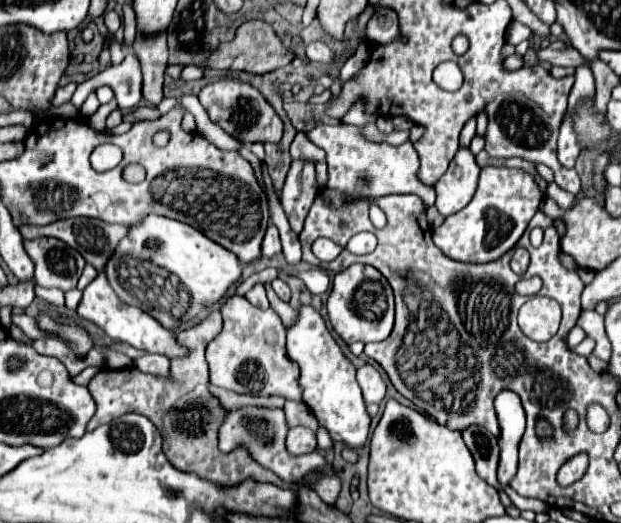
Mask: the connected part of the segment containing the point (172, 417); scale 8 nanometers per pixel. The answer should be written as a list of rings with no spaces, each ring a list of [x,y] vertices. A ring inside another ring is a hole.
[[[213,309],[197,325],[183,329],[177,335],[177,341],[189,349],[189,355],[185,359],[175,359],[171,363],[169,379],[145,375],[135,367],[119,371],[115,369],[97,371],[87,385],[97,407],[95,417],[91,417],[87,425],[87,431],[93,431],[97,425],[109,423],[111,419],[127,411],[135,411],[153,421],[153,425],[159,429],[159,433],[163,435],[163,453],[167,455],[169,463],[175,469],[183,473],[195,473],[201,479],[211,481],[219,487],[237,487],[247,477],[253,477],[257,483],[273,483],[281,485],[281,489],[289,489],[289,483],[283,483],[277,475],[259,467],[245,449],[235,449],[233,453],[225,455],[217,447],[217,427],[225,417],[225,409],[207,391],[209,369],[205,361],[205,347],[221,331],[221,327],[223,327],[221,313]]]

